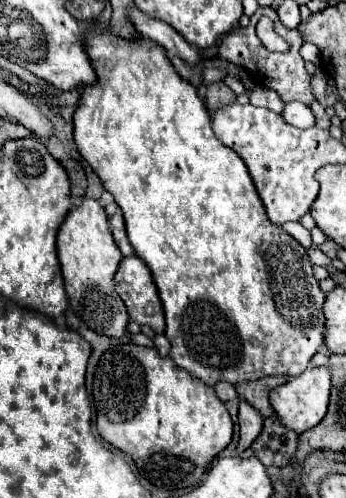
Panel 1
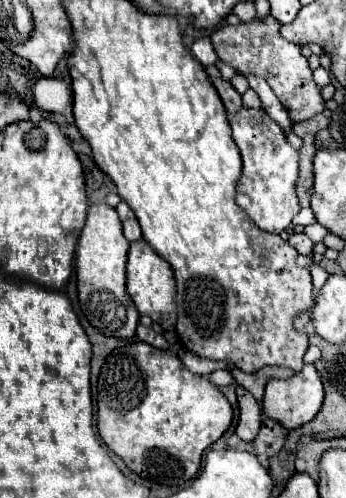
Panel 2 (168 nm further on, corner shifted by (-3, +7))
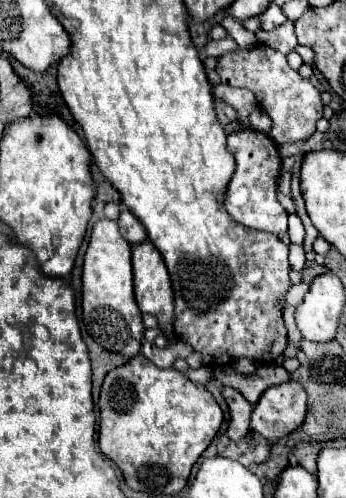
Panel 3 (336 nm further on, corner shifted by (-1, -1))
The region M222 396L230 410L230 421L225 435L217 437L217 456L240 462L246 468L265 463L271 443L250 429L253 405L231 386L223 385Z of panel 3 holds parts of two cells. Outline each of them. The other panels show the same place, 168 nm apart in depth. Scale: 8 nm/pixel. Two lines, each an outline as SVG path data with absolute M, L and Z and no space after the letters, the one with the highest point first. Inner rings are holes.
M223 385L222 396L230 410L230 421L225 435L228 435L228 438L232 440L240 440L247 432L251 431L250 416L252 415L253 405L231 386Z
M249 431L240 440L232 440L228 435L217 437L217 456L240 462L242 466L265 463L271 454L271 443L257 432Z

